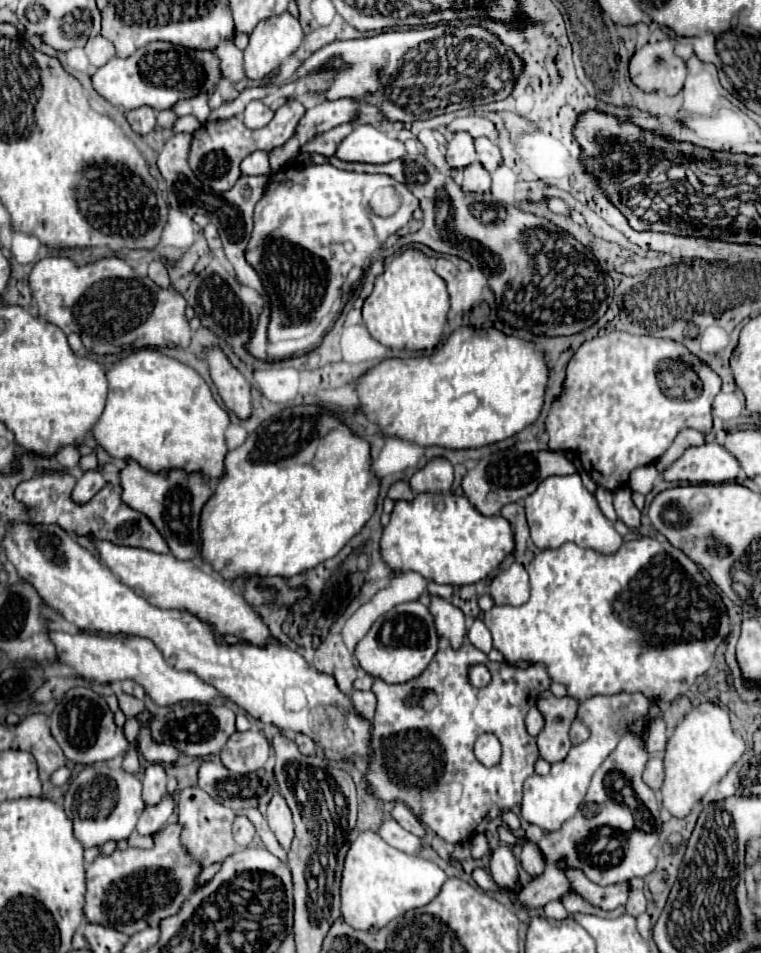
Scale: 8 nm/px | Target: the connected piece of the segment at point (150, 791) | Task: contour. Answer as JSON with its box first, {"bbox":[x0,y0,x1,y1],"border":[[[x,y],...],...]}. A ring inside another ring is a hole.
{"bbox":[142,763,166,805],"border":[[[160,763],[146,767],[142,777],[142,799],[146,805],[156,805],[166,793],[166,773]]]}

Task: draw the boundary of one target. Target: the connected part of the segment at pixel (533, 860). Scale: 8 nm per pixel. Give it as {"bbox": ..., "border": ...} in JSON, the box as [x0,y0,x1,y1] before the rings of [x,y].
{"bbox":[520,843,544,875],"border":[[[526,843],[524,845],[524,851],[520,855],[520,861],[522,861],[522,867],[530,875],[540,875],[544,871],[544,855],[538,849],[538,845],[534,845],[534,843]]]}

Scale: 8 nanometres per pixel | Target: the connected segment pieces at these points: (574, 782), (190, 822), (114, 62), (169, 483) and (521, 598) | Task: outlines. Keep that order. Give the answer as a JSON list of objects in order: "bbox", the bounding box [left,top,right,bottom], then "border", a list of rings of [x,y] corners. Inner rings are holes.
[{"bbox":[522,693,650,831],"border":[[[618,693],[610,697],[590,697],[578,707],[578,719],[588,727],[590,737],[570,749],[564,761],[558,761],[550,767],[548,775],[530,775],[524,785],[524,797],[522,797],[522,817],[538,825],[546,831],[556,831],[566,819],[570,819],[590,785],[590,779],[594,771],[600,767],[600,763],[610,755],[610,751],[618,745],[620,737],[626,731],[644,731],[644,721],[648,715],[650,701],[642,693]]]},{"bbox":[178,787,238,867],"border":[[[188,787],[180,793],[178,799],[178,823],[184,827],[182,833],[182,843],[190,851],[190,855],[202,865],[208,867],[212,863],[224,861],[230,857],[230,853],[238,851],[238,845],[232,839],[232,821],[234,821],[234,811],[212,801],[208,793],[204,793],[198,787]]]},{"bbox":[92,41,220,111],"border":[[[154,41],[146,47],[140,47],[132,57],[112,57],[104,67],[100,67],[92,75],[92,85],[98,95],[102,95],[106,101],[110,101],[114,107],[124,107],[126,111],[148,105],[152,109],[172,109],[172,105],[180,99],[194,97],[196,93],[212,93],[220,81],[220,69],[218,69],[218,57],[212,51],[194,51],[186,49],[180,45],[164,43],[164,41]]]},{"bbox":[120,459,212,559],"border":[[[128,459],[120,471],[122,501],[132,509],[150,517],[154,527],[166,539],[170,553],[178,559],[198,559],[200,555],[200,509],[210,499],[212,489],[202,473],[186,473],[184,469],[166,469],[160,473],[142,469]]]},{"bbox":[490,561,530,605],"border":[[[514,561],[506,569],[502,569],[490,585],[490,597],[496,605],[524,605],[530,597],[528,573],[522,563]]]}]

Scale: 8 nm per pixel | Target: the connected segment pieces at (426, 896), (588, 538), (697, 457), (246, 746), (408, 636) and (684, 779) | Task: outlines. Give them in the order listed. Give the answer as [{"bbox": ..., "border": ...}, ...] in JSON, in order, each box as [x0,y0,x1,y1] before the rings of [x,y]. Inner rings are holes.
[{"bbox":[342,831,446,931],"border":[[[362,831],[350,845],[342,871],[342,917],[360,931],[378,931],[398,915],[428,905],[442,889],[446,873],[432,861],[390,847],[376,831]]]},{"bbox":[524,473,622,555],"border":[[[578,473],[548,477],[532,495],[524,499],[524,505],[530,525],[530,539],[538,549],[558,549],[566,541],[572,541],[578,547],[610,555],[622,545],[622,537],[616,533],[614,523],[602,515],[594,495],[584,487]]]},{"bbox":[664,443,740,483],"border":[[[718,443],[690,447],[670,469],[664,471],[666,481],[690,483],[724,483],[734,481],[740,473],[738,459]]]},{"bbox":[220,731,270,773],"border":[[[236,731],[228,737],[226,745],[220,751],[222,765],[232,773],[252,773],[266,765],[270,755],[268,739],[258,731]]]},{"bbox":[354,601,438,683],"border":[[[410,601],[396,605],[384,617],[380,617],[368,635],[356,645],[354,655],[366,673],[384,679],[386,683],[404,683],[418,677],[428,667],[436,655],[436,649],[438,635],[428,607],[420,601]]]},{"bbox":[662,703,744,817],"border":[[[702,703],[694,707],[676,727],[666,745],[662,807],[668,809],[674,817],[686,817],[700,801],[700,797],[730,771],[730,767],[742,757],[742,753],[744,741],[732,731],[728,713],[720,705]]]}]

